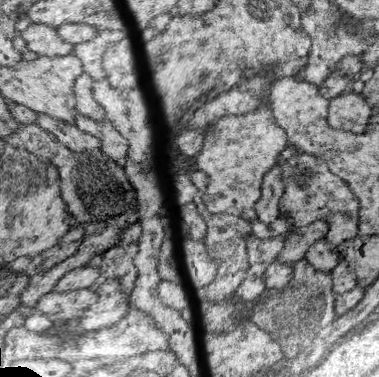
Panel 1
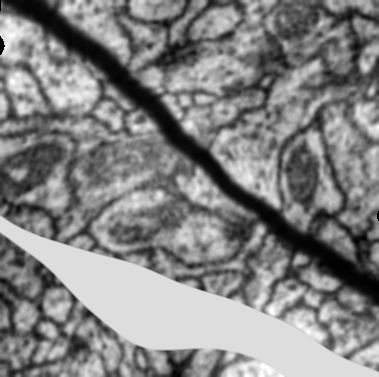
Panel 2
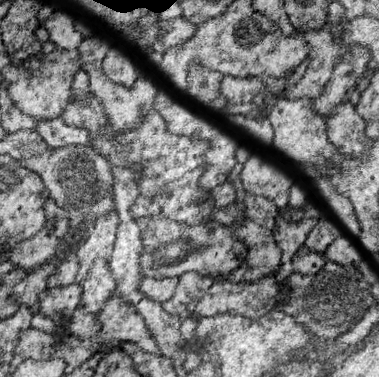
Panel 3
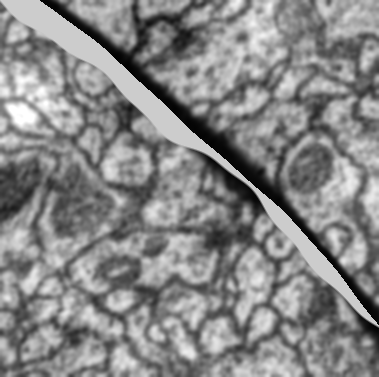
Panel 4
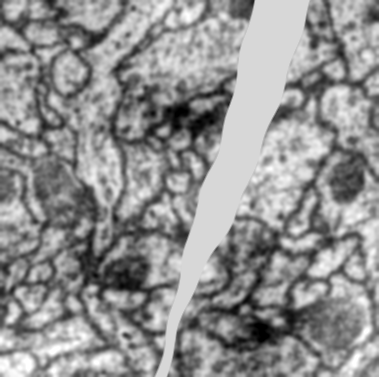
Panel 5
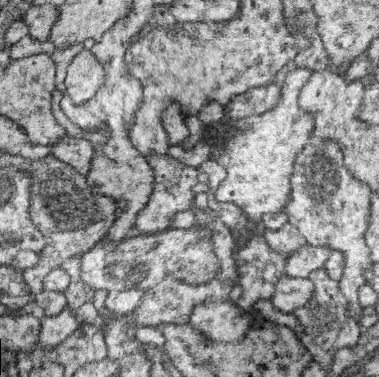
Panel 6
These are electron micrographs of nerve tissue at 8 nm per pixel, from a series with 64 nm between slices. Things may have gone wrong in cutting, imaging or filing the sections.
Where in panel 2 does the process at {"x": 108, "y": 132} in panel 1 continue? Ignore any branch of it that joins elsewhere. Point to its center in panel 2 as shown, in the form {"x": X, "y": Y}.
{"x": 107, "y": 112}

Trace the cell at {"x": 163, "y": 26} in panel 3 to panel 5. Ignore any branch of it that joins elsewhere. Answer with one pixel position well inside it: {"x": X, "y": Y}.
{"x": 187, "y": 11}

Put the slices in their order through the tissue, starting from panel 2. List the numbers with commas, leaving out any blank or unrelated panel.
2, 4, 6, 5, 1, 3

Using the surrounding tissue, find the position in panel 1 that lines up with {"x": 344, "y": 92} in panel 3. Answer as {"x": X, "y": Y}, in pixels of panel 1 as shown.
{"x": 347, "y": 82}

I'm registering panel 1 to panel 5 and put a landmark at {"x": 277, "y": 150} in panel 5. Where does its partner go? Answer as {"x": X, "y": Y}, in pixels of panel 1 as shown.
{"x": 234, "y": 146}

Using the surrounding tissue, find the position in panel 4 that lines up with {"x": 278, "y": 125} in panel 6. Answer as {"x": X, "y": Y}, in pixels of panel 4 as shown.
{"x": 268, "y": 127}

